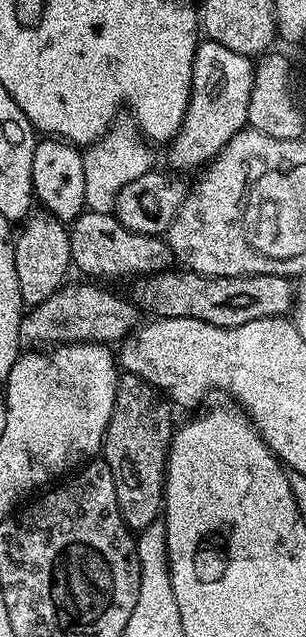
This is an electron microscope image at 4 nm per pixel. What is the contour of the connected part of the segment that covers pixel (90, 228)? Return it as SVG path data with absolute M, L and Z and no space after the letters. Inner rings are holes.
M85 209L84 213L79 214L77 218L70 223L68 231L70 236L70 252L75 269L80 269L82 273L92 280L102 280L98 278L128 278L133 276L147 276L150 274L159 274L161 270L169 269L173 265L174 259L172 249L168 247L167 241L163 237L155 234L139 234L130 232L116 219L115 213L103 214Z

